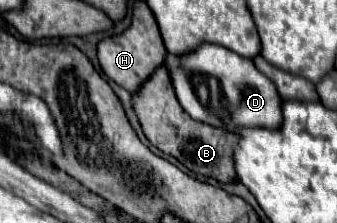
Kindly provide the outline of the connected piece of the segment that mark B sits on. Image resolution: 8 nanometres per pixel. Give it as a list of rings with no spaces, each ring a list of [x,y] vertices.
[[[165,66],[157,68],[157,72],[149,78],[149,82],[143,84],[143,88],[133,96],[133,104],[141,120],[143,132],[153,146],[157,146],[165,154],[175,156],[181,164],[185,164],[195,174],[211,176],[221,184],[237,182],[233,152],[237,148],[239,136],[193,120],[177,102],[177,96],[173,94],[173,84],[169,82],[169,72],[165,70]]]

